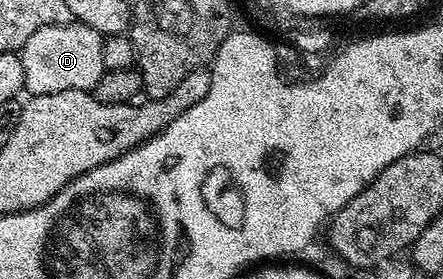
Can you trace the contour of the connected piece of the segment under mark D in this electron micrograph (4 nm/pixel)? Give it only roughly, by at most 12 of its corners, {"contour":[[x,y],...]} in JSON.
{"contour":[[75,20],[18,52],[32,96],[91,91],[104,38]]}

